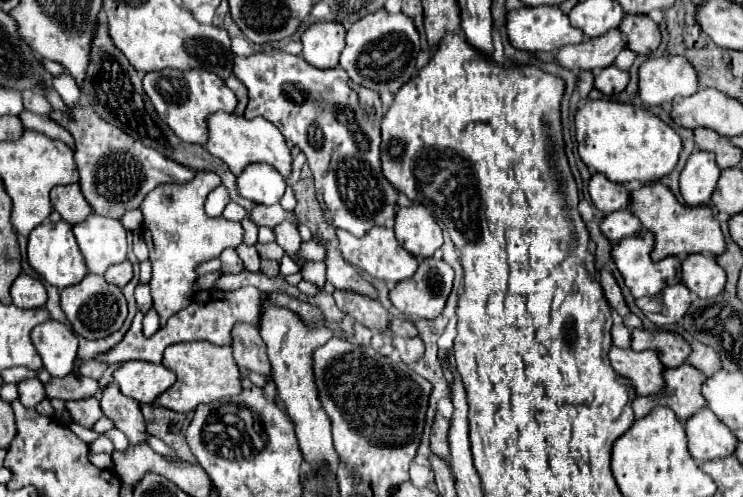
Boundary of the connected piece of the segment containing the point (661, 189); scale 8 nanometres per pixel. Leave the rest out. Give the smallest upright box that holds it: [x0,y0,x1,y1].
[632,182,726,260]

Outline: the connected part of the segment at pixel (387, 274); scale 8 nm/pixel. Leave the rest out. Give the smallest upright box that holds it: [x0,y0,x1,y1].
[336,226,418,284]

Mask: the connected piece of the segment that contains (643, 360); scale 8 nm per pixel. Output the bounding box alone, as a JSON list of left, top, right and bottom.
[610,346,664,396]

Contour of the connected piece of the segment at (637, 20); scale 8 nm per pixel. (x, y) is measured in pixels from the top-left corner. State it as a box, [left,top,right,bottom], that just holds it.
[620,14,662,54]

